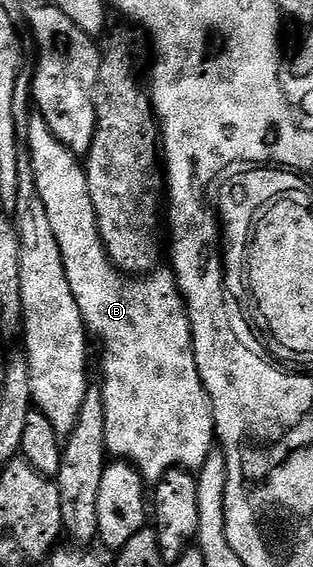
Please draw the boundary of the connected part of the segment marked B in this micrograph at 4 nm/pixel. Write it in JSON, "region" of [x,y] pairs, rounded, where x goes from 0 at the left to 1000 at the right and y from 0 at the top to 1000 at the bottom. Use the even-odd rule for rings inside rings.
{"region":[[[125,203],[105,205],[93,212],[83,243],[89,243],[83,265],[105,291],[109,323],[118,325],[118,340],[134,351],[137,363],[147,365],[147,377],[150,384],[160,386],[163,406],[173,407],[173,418],[182,422],[185,437],[195,443],[211,494],[224,499],[224,515],[236,520],[249,547],[259,549],[259,559],[268,564],[278,586],[297,596],[307,593],[319,600],[319,623],[332,628],[332,638],[319,644],[323,672],[319,681],[313,681],[313,691],[332,713],[339,788],[348,801],[361,808],[415,815],[441,829],[463,850],[473,852],[518,847],[550,827],[636,831],[658,817],[665,801],[681,797],[684,780],[690,778],[690,748],[677,737],[677,714],[665,707],[652,677],[633,661],[626,628],[613,617],[613,578],[607,577],[607,563],[601,561],[601,541],[575,520],[575,508],[562,499],[559,483],[543,478],[527,478],[527,481],[489,478],[470,485],[399,485],[387,481],[348,457],[345,444],[332,441],[332,430],[319,422],[313,393],[300,379],[300,358],[288,358],[288,330],[275,323],[275,309],[268,307],[268,293],[259,282],[233,275],[204,256],[185,252],[185,245],[173,245],[160,224],[147,224],[147,217]]]}

